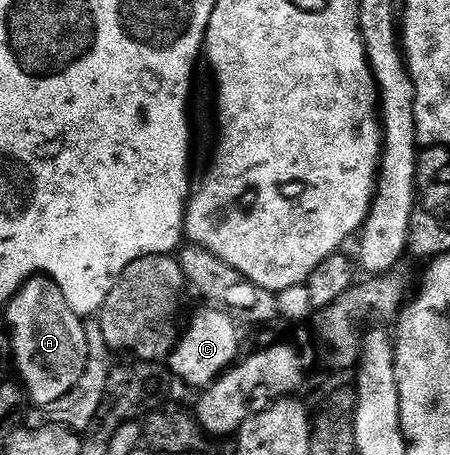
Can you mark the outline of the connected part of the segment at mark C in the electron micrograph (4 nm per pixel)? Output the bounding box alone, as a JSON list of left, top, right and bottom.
[168,308,238,388]

